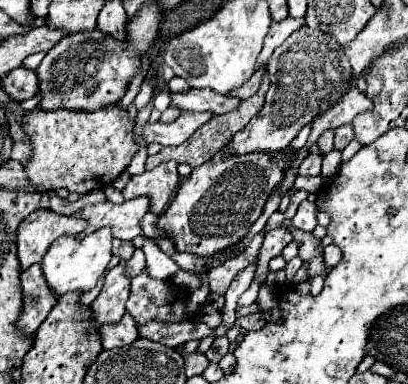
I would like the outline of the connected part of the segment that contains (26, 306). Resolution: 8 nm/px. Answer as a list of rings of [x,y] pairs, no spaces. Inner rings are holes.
[[[31,265],[29,269],[25,269],[21,273],[21,281],[23,281],[23,317],[19,321],[19,327],[25,329],[27,333],[35,333],[59,297],[55,297],[55,293],[47,287],[41,265]]]

